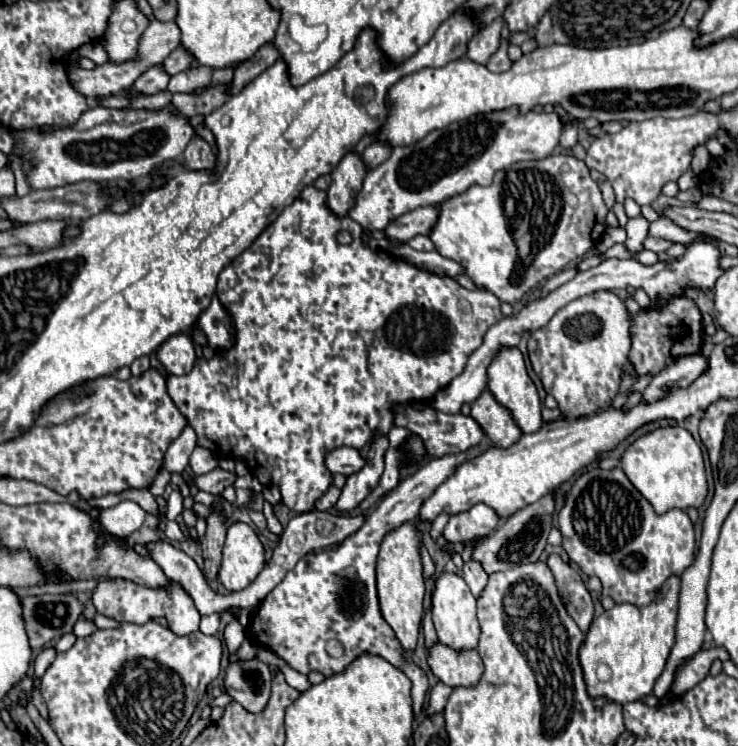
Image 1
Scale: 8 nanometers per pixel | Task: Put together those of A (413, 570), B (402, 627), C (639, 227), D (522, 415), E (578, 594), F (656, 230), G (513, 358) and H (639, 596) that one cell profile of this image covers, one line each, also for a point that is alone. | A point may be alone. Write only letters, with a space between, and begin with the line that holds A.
A B
C
D G
E
F
H

